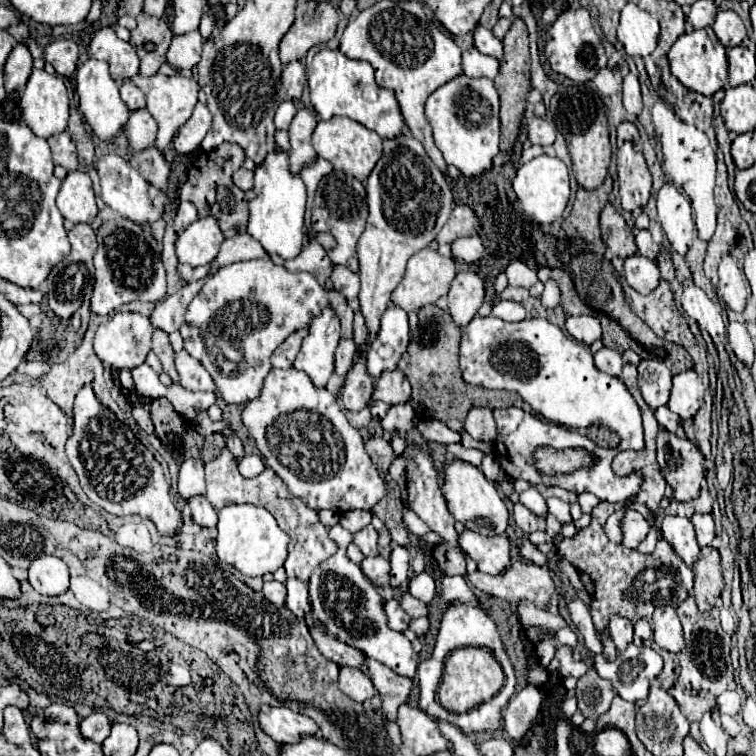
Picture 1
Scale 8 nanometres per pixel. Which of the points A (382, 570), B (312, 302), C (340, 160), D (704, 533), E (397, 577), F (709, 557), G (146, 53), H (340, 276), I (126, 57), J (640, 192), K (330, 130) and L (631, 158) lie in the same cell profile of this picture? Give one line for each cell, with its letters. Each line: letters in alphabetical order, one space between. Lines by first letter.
A
B
C K
D
E
F
G
H
I
J L

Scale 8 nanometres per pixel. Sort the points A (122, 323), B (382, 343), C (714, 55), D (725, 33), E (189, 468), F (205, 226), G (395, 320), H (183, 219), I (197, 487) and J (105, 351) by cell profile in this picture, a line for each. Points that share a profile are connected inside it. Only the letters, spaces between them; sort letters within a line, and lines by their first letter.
A J
B G
C
D
E I
F
H

